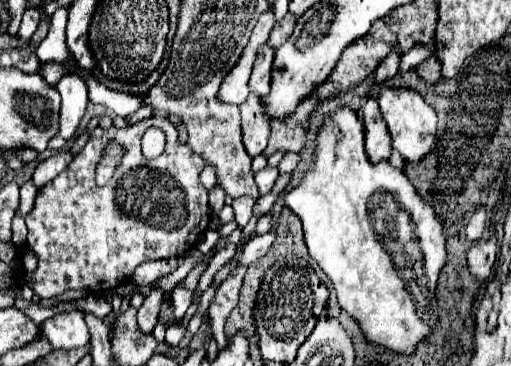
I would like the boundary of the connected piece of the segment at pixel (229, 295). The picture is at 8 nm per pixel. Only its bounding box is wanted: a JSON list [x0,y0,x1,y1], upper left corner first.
[208,264,246,350]

